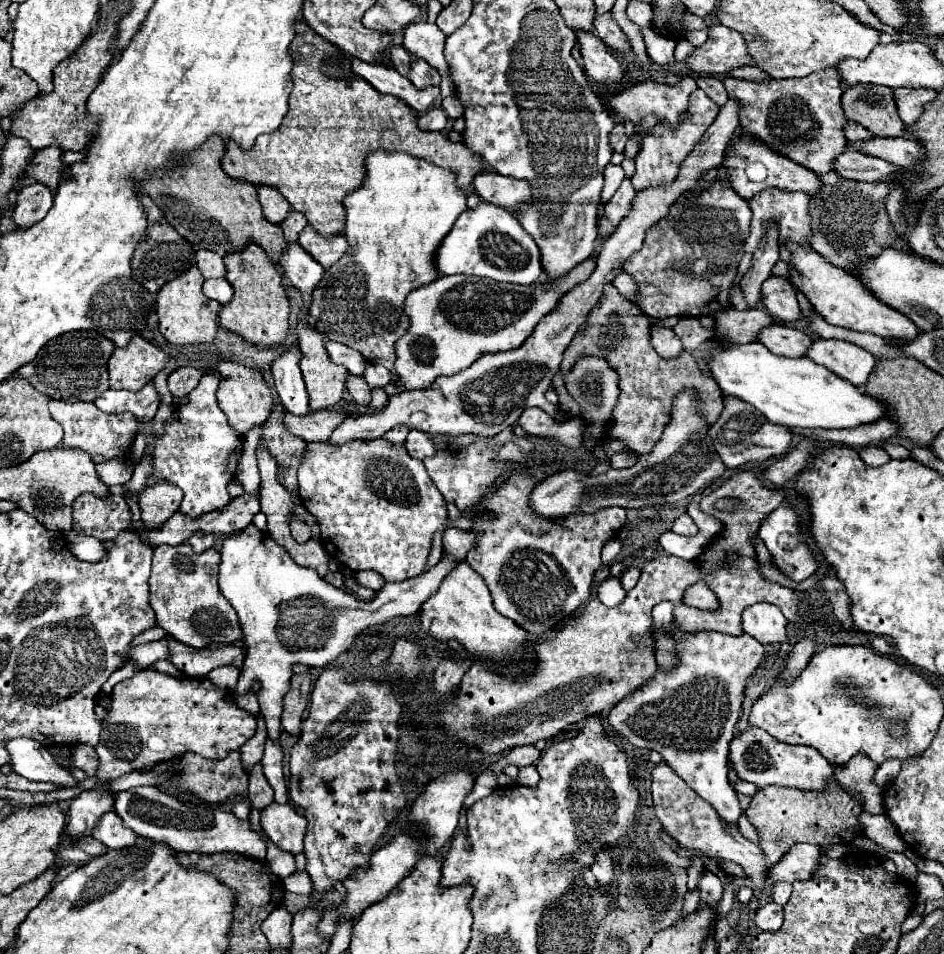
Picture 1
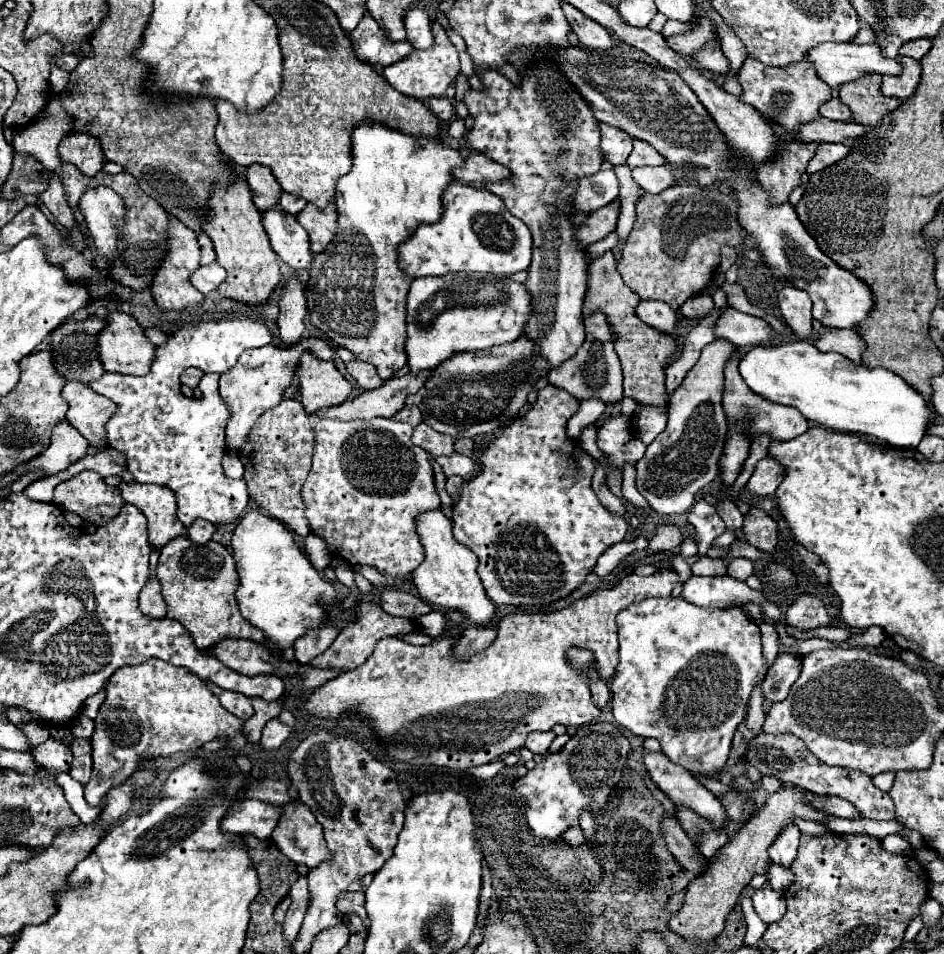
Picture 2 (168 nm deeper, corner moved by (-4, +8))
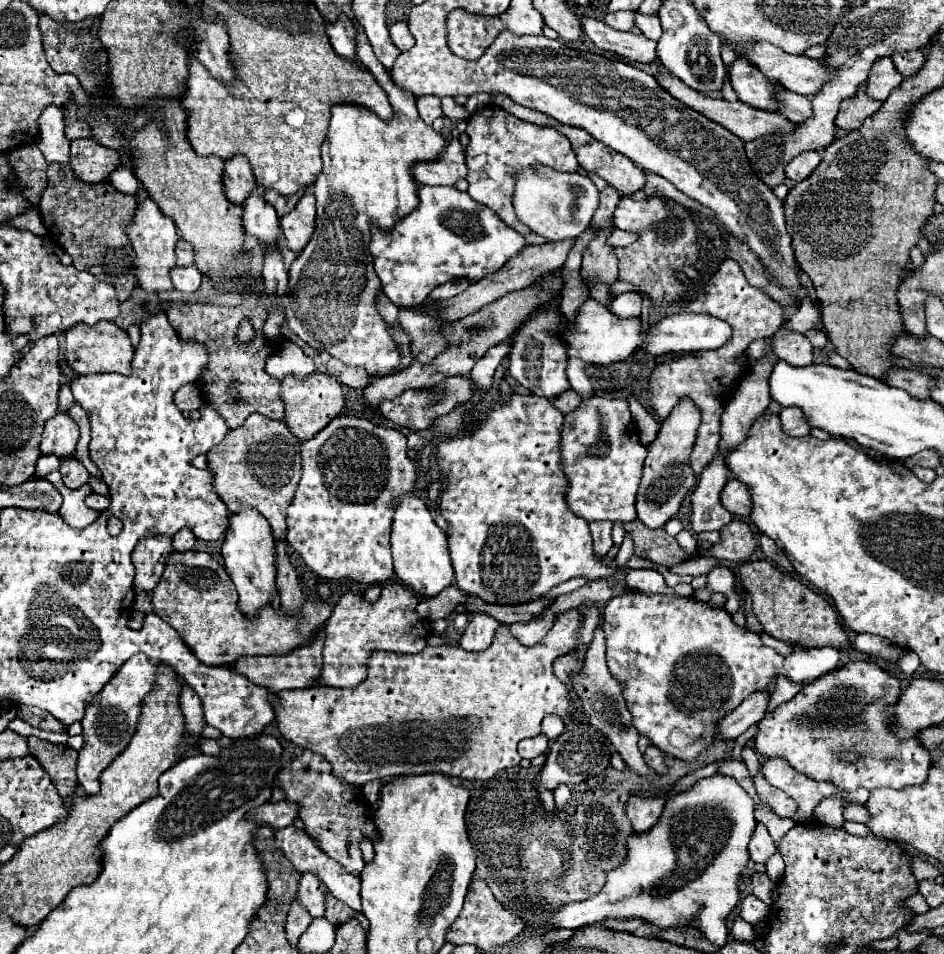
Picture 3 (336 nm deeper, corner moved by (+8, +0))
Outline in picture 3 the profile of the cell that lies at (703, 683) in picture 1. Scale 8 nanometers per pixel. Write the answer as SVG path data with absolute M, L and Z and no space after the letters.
M629 592L625 596L615 596L611 598L611 602L605 606L603 610L603 632L605 632L605 642L607 642L607 666L609 666L609 672L611 676L623 686L623 698L627 702L627 708L633 716L633 726L639 730L641 736L649 738L651 746L659 748L661 752L677 758L677 760L683 760L683 762L695 762L699 758L699 754L703 754L715 740L715 734L717 734L717 726L719 726L719 720L723 720L723 716L731 714L749 694L753 694L755 690L761 690L761 688L769 688L773 678L783 674L799 684L809 684L811 680L823 676L825 672L829 670L835 670L837 668L837 662L841 658L841 652L831 648L831 646L825 646L825 648L811 648L811 650L805 650L805 648L799 648L797 652L793 652L791 656L781 656L777 654L775 650L767 648L763 642L761 642L761 636L747 630L747 628L739 628L733 620L731 620L731 614L725 612L723 608L711 608L707 602L699 602L699 600L693 600L693 598L679 598L679 596L667 596L667 594L643 594L643 592Z

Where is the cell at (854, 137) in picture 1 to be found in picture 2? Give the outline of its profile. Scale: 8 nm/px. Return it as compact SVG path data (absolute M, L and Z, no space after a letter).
M839 98L827 100L827 102L819 108L819 114L821 114L823 118L829 118L829 120L841 120L841 122L851 120L851 110L849 110L847 106L843 106Z

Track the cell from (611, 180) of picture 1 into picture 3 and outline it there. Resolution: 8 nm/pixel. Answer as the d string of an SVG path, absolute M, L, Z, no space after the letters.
M547 166L523 170L517 176L513 198L517 218L527 224L535 234L545 236L547 240L577 238L589 226L593 214L599 208L599 190L587 176L581 176L577 172L561 174Z

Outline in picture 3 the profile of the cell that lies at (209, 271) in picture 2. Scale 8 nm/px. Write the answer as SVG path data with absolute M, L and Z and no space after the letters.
M193 264L193 266L187 266L187 268L177 266L177 268L171 270L173 286L175 286L179 292L183 292L183 294L193 294L193 292L197 292L199 286L201 286L201 278L203 278L203 276L201 276L201 272L197 270L195 264Z

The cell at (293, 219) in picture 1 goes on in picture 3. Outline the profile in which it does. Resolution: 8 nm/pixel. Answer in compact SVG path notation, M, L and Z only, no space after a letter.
M265 190L265 200L277 210L279 216L285 216L287 212L291 212L297 204L297 196L293 198L285 198L285 196L279 196L277 192L271 192L271 190Z

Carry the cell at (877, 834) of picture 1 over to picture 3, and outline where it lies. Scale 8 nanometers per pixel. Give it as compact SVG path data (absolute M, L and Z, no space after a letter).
M761 772L755 776L753 782L755 782L755 790L757 790L759 798L761 798L765 804L769 804L771 810L777 812L777 816L781 816L781 818L793 818L793 816L795 816L797 806L795 806L795 800L791 800L791 796L787 796L787 794L785 794L783 790L779 790L779 788L771 786L771 784L763 778Z

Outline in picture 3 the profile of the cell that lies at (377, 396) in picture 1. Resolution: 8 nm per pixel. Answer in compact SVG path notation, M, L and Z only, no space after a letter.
M382 291L377 294L377 308L385 322L388 324L388 327L391 329L397 329L399 326L399 308L391 303Z

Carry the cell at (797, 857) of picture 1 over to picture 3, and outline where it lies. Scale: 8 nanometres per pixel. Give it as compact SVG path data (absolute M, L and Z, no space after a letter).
M757 824L755 832L753 832L753 838L749 842L749 856L753 862L759 862L759 864L767 864L767 860L775 854L775 840L771 838L767 826L763 824Z

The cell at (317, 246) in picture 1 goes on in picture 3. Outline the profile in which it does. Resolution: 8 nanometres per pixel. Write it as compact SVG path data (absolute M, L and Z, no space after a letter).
M307 190L303 198L297 202L295 210L281 218L281 230L285 242L295 254L299 254L311 240L315 230L315 214L317 214L315 196L311 190Z

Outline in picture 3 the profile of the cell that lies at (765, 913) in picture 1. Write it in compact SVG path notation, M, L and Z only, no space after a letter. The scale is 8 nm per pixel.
M749 894L747 898L743 898L743 902L741 902L741 914L739 914L745 922L749 922L751 926L761 926L761 924L765 924L765 920L767 920L767 916L769 916L769 906L763 902L763 900L759 900L757 896L753 896L753 894Z

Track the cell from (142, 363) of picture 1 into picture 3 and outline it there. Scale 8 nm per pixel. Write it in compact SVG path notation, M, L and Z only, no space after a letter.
M101 320L95 326L75 324L75 328L67 330L65 334L65 350L63 356L67 364L79 374L99 374L99 372L117 372L123 376L131 374L131 360L133 360L133 346L125 330L121 330L115 322Z

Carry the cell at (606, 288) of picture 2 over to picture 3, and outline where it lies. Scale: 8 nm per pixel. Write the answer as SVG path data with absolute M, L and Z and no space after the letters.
M611 228L601 230L595 240L587 246L581 264L581 276L589 282L589 294L599 304L611 306L613 294L611 284L617 280L617 260L611 246L605 244L605 238L611 234Z

